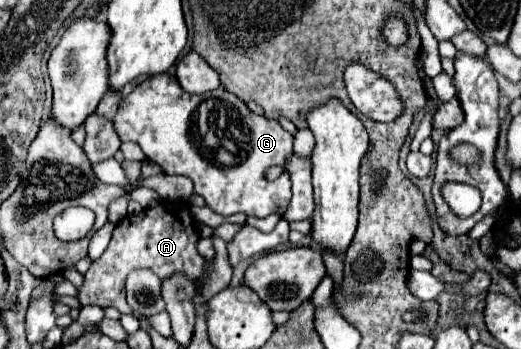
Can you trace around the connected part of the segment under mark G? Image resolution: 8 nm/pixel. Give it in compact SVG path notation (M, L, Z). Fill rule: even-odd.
M157 74L149 80L145 80L141 86L137 86L117 108L117 114L113 116L113 126L119 134L119 138L123 142L135 142L141 146L143 154L147 160L155 162L161 166L161 170L165 174L179 174L179 176L187 176L193 180L195 186L195 194L203 196L205 204L217 212L217 214L237 214L243 212L247 216L257 216L257 218L265 218L269 214L279 214L283 216L283 212L289 206L291 200L291 180L289 174L281 174L275 180L267 180L265 178L265 170L269 166L283 166L289 156L293 154L293 136L289 132L285 132L281 128L281 124L277 120L269 120L265 116L257 116L255 112L251 112L247 108L247 104L243 100L239 100L235 94L227 92L223 86L219 86L213 92L205 92L205 94L189 94L185 92L177 78L171 74ZM207 118L211 132L217 136L219 144L217 144L217 158L221 158L217 164L211 160L215 150L209 150L209 154L203 154L203 148L207 148L203 144L203 138L199 136L197 130L197 122Z

